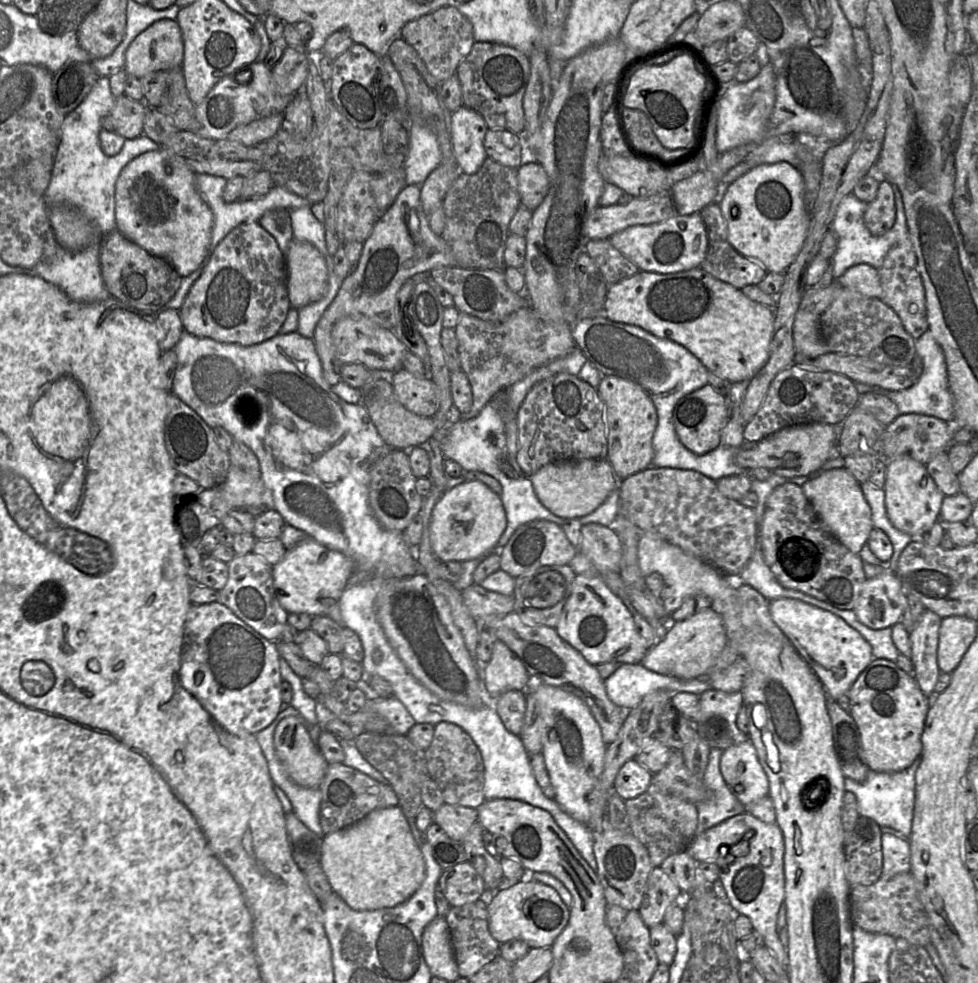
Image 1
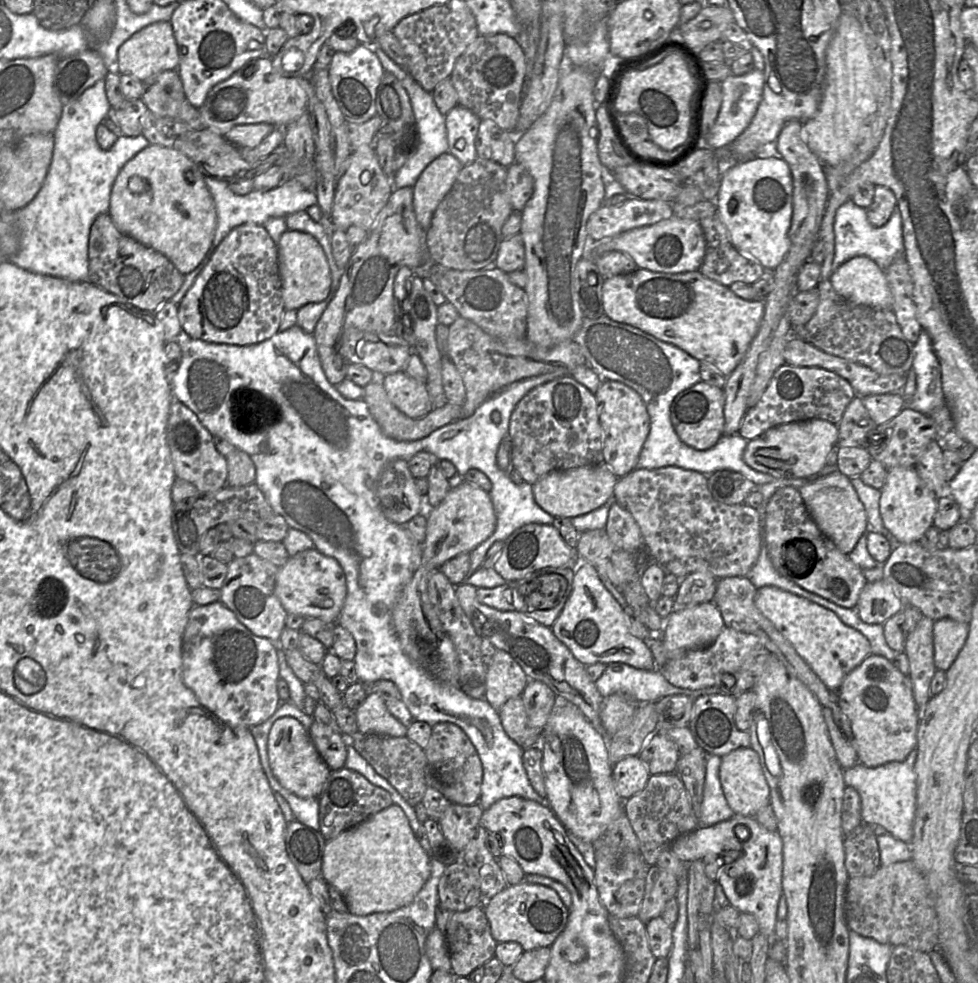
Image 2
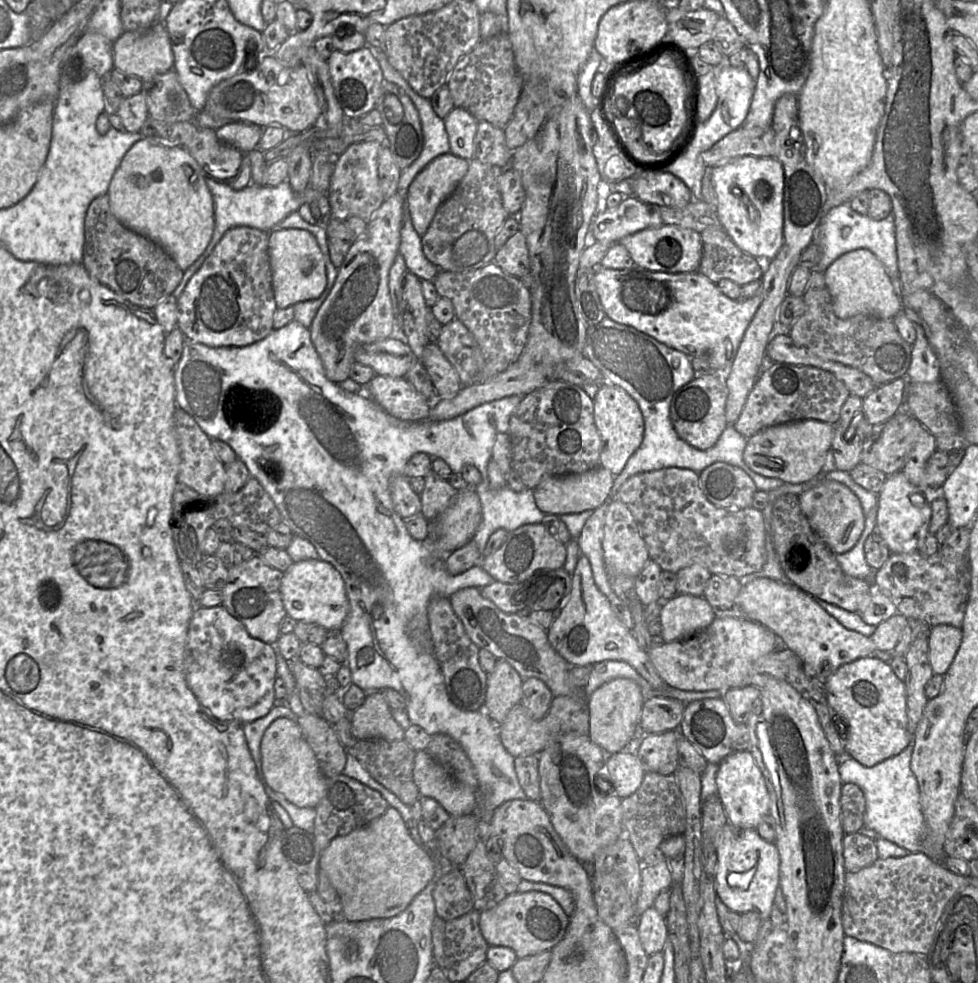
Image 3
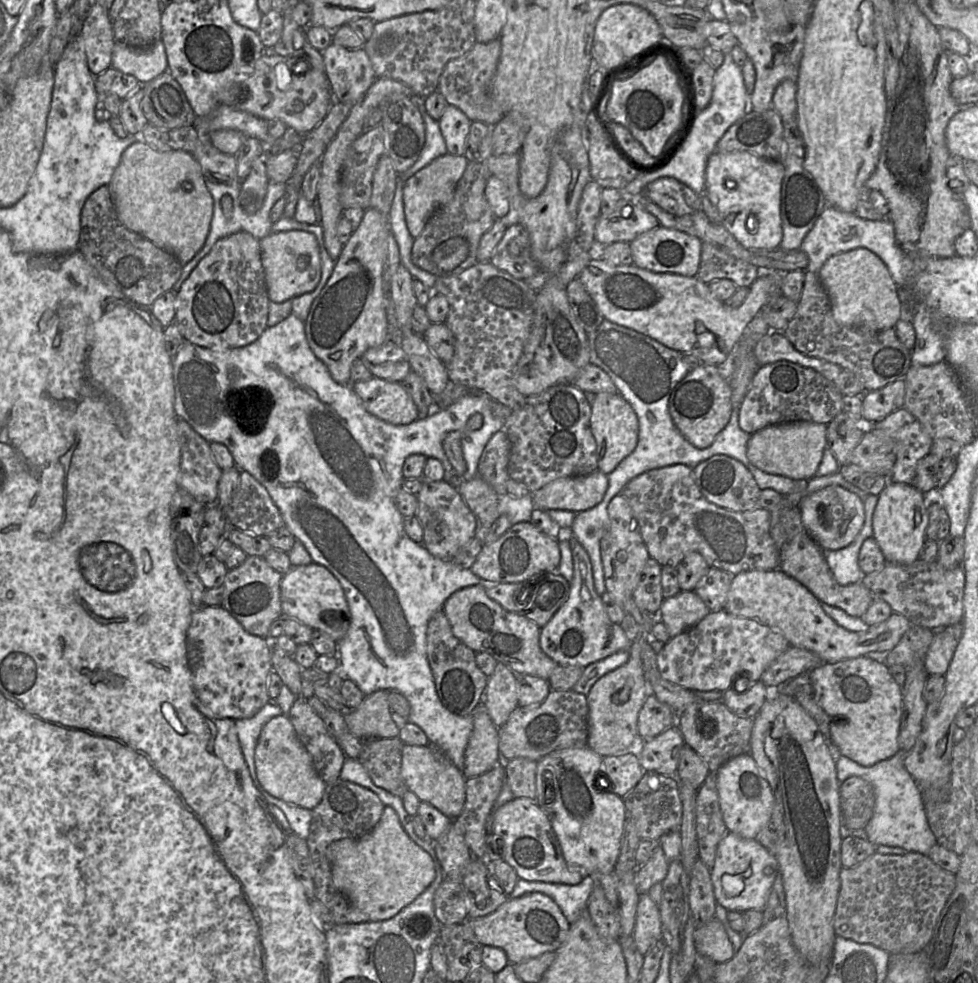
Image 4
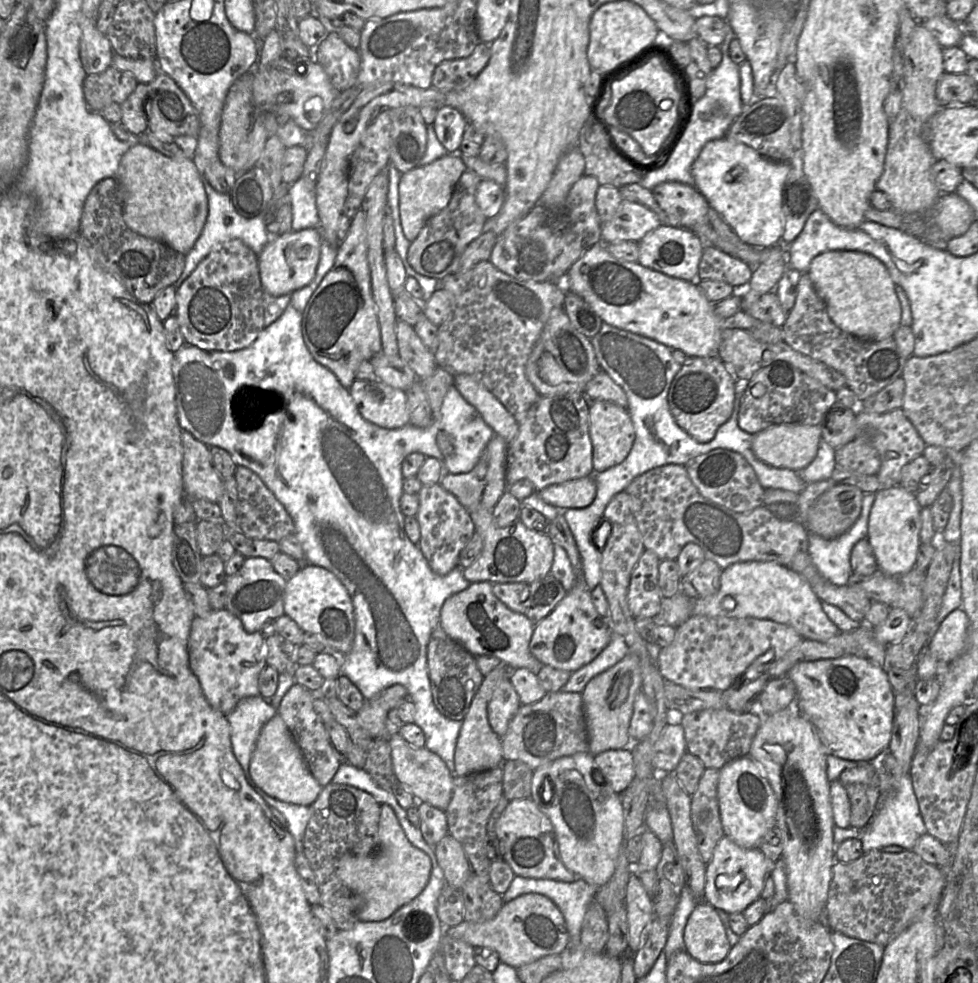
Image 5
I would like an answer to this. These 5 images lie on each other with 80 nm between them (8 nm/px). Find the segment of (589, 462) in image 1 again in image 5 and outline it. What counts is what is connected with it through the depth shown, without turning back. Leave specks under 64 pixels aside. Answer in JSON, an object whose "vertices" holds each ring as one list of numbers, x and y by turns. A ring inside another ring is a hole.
{"vertices":[[593,475,553,484,539,492,548,504,562,508,585,508,596,496,596,482]]}

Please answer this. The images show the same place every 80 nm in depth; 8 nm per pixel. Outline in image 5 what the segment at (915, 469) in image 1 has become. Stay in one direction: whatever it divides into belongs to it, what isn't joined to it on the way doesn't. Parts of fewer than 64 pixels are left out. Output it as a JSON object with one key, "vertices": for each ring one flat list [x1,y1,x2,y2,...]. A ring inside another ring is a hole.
{"vertices":[[901,486,881,488,876,493,868,522,868,540,879,570,888,575,901,575,915,568,920,547,921,509,915,493]]}

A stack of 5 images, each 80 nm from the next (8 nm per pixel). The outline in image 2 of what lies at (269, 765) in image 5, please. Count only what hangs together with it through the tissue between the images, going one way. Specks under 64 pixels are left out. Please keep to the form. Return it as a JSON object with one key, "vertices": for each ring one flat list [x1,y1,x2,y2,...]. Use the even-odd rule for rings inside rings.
{"vertices":[[292,717,276,720,268,735,267,748,271,771,282,787,300,798,319,798,331,770,298,720]]}

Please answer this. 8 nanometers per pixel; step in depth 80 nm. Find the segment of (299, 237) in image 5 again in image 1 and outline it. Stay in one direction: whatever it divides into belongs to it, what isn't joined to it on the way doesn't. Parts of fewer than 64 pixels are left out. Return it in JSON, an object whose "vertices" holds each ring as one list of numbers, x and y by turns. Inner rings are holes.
{"vertices":[[293,238,285,255,287,291,292,308,299,309,324,298,328,291,328,270,319,250]]}

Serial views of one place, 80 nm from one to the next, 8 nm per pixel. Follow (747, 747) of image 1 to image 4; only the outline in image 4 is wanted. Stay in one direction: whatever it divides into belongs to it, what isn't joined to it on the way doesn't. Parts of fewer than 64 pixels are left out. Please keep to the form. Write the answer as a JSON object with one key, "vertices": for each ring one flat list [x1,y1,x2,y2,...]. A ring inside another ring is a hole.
{"vertices":[[744,753,725,762,715,775,720,809,728,831,742,838,756,839,758,833,772,820,774,808,774,795,764,774,750,753]]}

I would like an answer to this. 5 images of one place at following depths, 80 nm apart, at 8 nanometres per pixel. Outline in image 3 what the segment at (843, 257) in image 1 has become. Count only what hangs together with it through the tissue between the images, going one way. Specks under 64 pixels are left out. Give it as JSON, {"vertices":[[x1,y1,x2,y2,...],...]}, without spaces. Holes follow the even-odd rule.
{"vertices":[[842,204,824,214,814,231,812,243,816,244,821,251,821,259,812,270,824,273,831,263,841,255,863,248,875,254,884,265,891,280,899,277,895,220,892,213,883,220,874,220,867,215,855,212,850,204]]}

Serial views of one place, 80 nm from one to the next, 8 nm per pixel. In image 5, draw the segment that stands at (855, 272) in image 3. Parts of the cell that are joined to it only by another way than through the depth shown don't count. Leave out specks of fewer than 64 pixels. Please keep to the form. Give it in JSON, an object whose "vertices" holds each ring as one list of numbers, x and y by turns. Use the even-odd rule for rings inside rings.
{"vertices":[[827,251,812,259,807,274,824,301,829,318,841,330,860,339,881,341,893,337,901,325,901,306,895,292,896,284,885,265,876,257,860,251]]}

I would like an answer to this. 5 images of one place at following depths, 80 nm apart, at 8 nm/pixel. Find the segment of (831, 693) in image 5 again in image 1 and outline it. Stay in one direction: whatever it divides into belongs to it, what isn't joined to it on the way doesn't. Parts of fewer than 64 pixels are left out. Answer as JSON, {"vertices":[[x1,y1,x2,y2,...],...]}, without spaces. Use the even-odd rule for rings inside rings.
{"vertices":[[874,658,859,675,847,693,850,715,855,720,861,736,865,762,870,770,896,773,910,767,922,753,922,733,930,705,941,693,933,692,929,697,920,689,913,676,900,669,895,662]]}

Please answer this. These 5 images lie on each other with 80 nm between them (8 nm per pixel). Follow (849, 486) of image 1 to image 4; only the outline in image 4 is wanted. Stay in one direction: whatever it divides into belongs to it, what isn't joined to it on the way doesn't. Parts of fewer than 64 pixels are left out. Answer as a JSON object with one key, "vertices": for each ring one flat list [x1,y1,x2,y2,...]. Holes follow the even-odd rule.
{"vertices":[[828,486,806,496,799,508,805,529,823,550,839,550,849,546,864,524,863,501,841,486]]}

